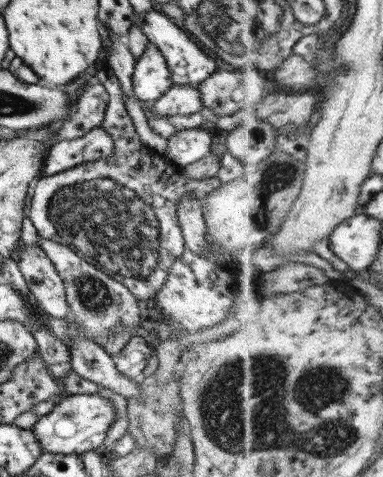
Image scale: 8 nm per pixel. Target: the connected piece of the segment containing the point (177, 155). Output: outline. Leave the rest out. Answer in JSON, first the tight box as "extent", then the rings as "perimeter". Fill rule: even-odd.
{"extent":[166,127,211,167],"perimeter":[[[199,127],[181,129],[166,138],[167,157],[179,167],[189,165],[211,152],[211,139],[209,133]]]}

